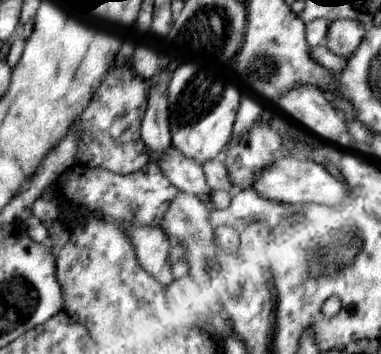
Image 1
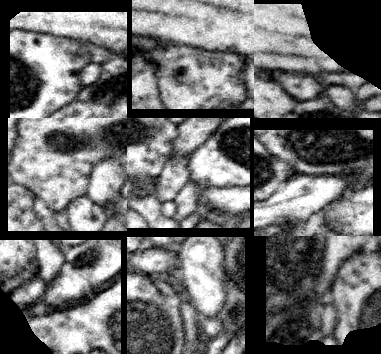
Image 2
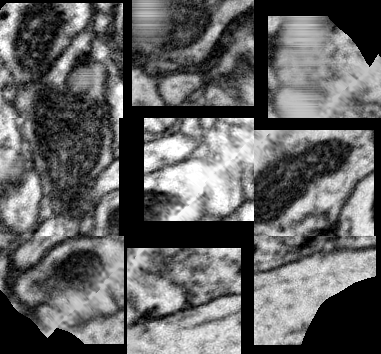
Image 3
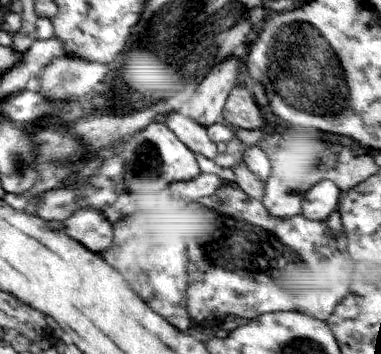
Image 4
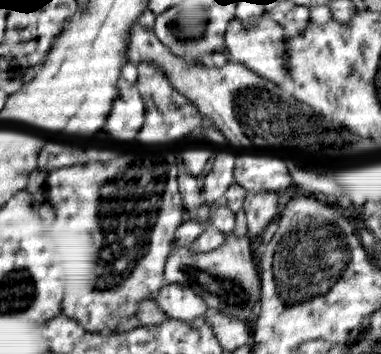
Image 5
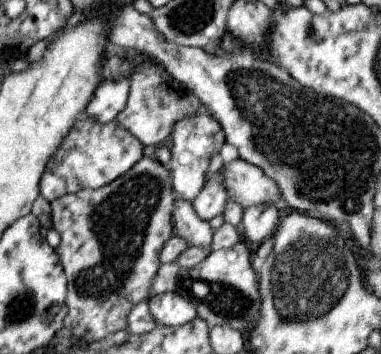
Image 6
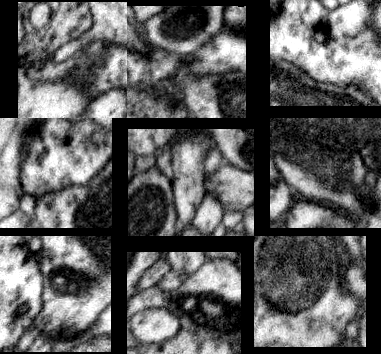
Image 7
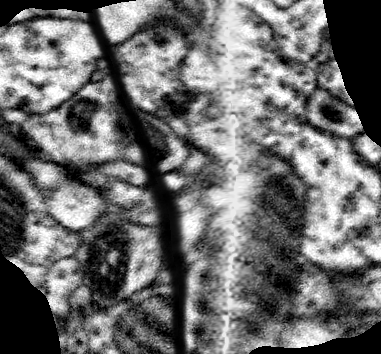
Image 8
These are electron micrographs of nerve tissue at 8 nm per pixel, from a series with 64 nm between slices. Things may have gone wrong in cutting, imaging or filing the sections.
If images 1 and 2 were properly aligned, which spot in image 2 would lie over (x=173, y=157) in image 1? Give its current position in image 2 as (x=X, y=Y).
(x=190, y=148)

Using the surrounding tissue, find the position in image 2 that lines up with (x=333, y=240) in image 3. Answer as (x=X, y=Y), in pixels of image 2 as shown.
(x=98, y=62)

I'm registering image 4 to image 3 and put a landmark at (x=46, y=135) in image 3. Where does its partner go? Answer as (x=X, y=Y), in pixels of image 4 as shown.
(x=147, y=49)

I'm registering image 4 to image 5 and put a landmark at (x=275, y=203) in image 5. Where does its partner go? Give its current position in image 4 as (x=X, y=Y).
(x=239, y=88)

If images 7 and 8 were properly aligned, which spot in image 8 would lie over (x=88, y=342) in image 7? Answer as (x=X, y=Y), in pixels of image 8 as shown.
(x=22, y=171)

